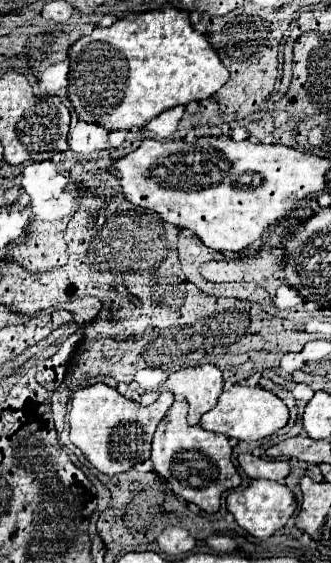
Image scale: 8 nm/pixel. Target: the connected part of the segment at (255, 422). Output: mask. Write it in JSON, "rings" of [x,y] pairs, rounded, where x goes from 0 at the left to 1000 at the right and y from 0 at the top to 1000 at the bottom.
{"rings":[[[716,680],[692,694],[668,698],[656,723],[625,730],[607,741],[601,755],[625,766],[674,769],[698,780],[770,783],[770,780],[831,773],[849,758],[867,755],[867,748],[873,748],[873,726],[837,702],[825,702],[819,694],[807,694],[795,687],[752,687],[752,684],[722,684]]]}

